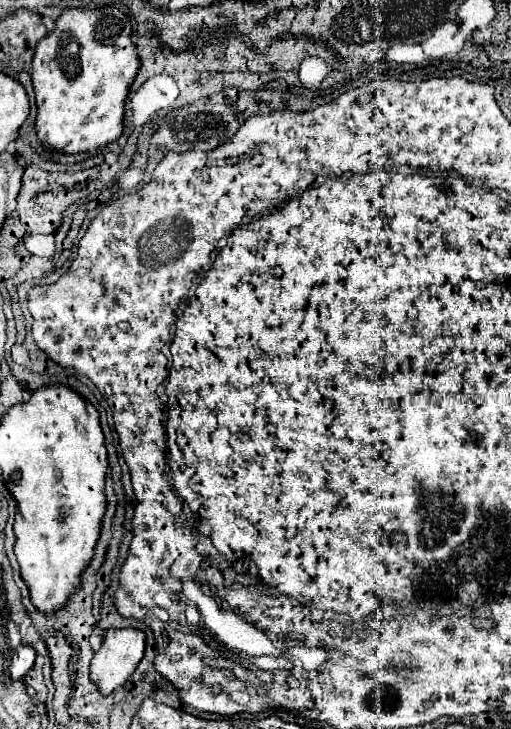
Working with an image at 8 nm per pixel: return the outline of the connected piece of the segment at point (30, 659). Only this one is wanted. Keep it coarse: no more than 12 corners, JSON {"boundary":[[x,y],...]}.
{"boundary":[[21,644],[11,656],[11,678],[33,668],[35,650]]}

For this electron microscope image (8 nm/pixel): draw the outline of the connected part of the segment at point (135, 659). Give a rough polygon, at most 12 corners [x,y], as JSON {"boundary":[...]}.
{"boundary":[[107,630],[89,678],[105,696],[143,658],[145,632]]}

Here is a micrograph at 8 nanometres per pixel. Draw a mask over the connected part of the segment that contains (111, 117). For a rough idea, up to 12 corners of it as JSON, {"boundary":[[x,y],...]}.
{"boundary":[[65,8],[33,56],[37,138],[97,150],[139,72],[119,8]]}

